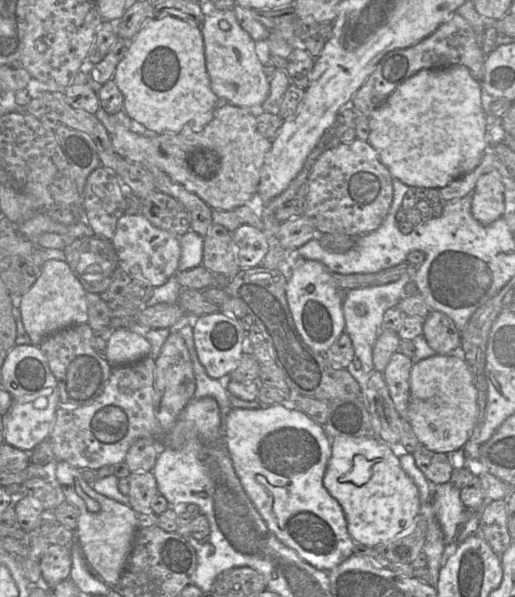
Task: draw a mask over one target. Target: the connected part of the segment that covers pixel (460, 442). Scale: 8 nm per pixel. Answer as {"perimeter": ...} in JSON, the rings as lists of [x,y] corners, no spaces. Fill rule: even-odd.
{"perimeter":[[[435,355],[413,364],[408,417],[420,443],[437,453],[449,453],[463,448],[477,423],[477,398],[473,375],[462,357]]]}

